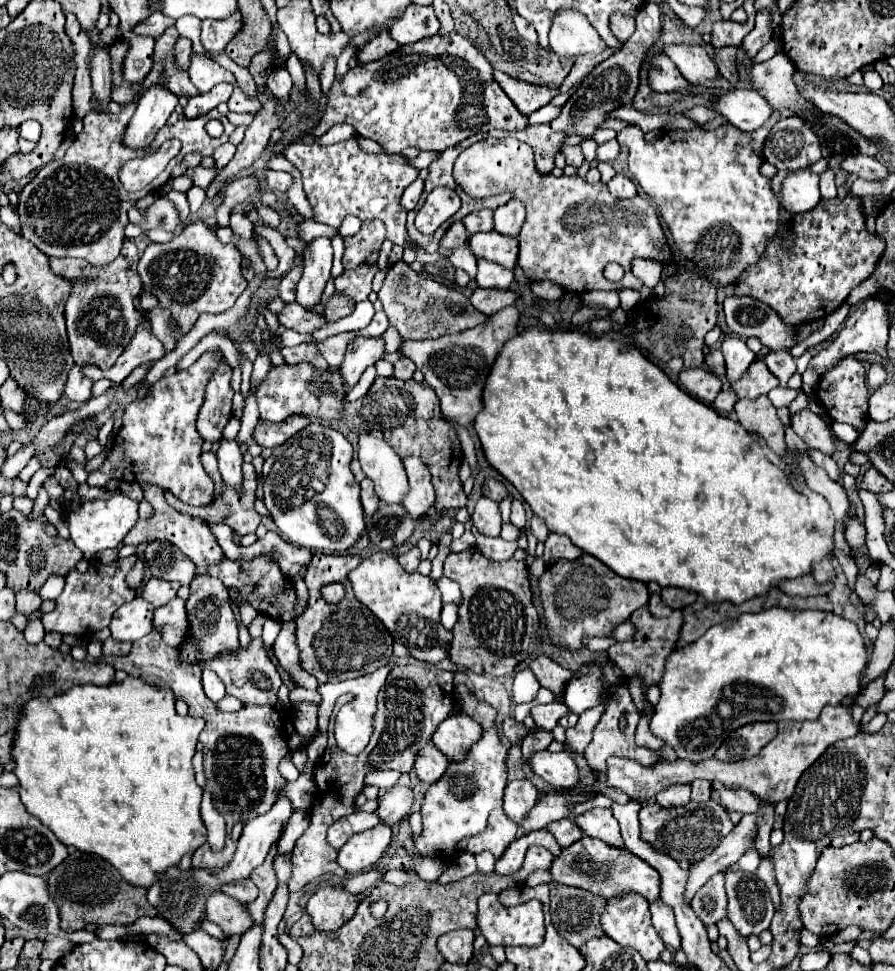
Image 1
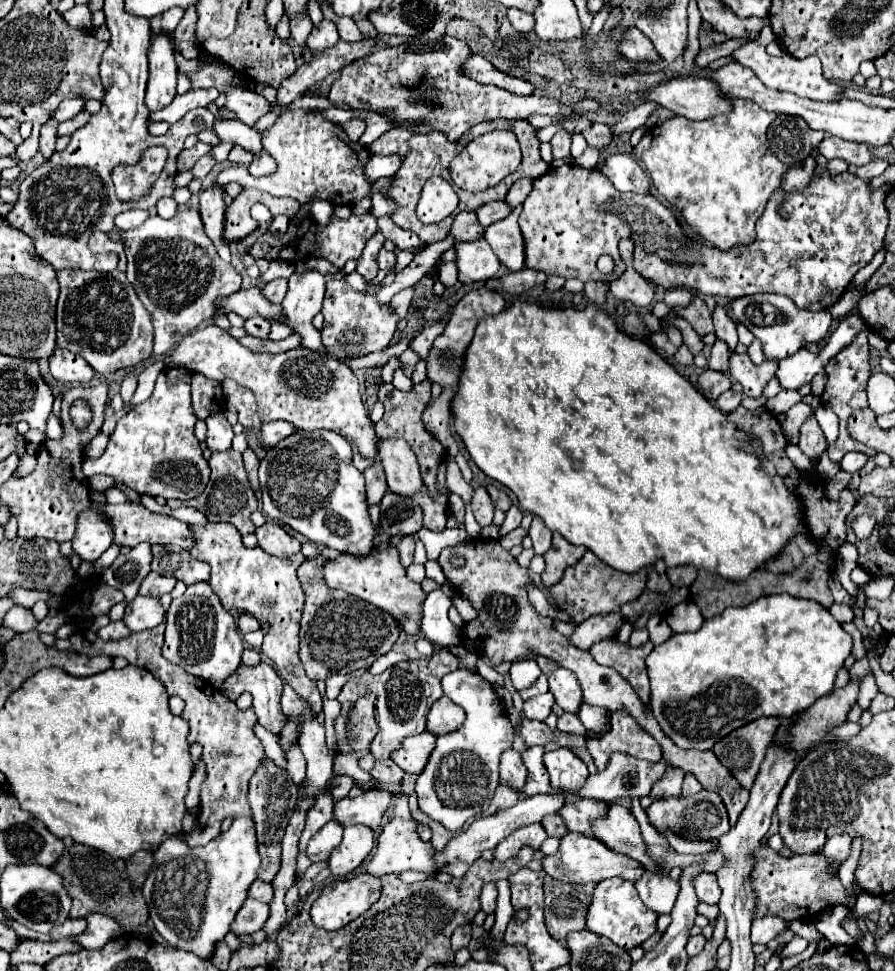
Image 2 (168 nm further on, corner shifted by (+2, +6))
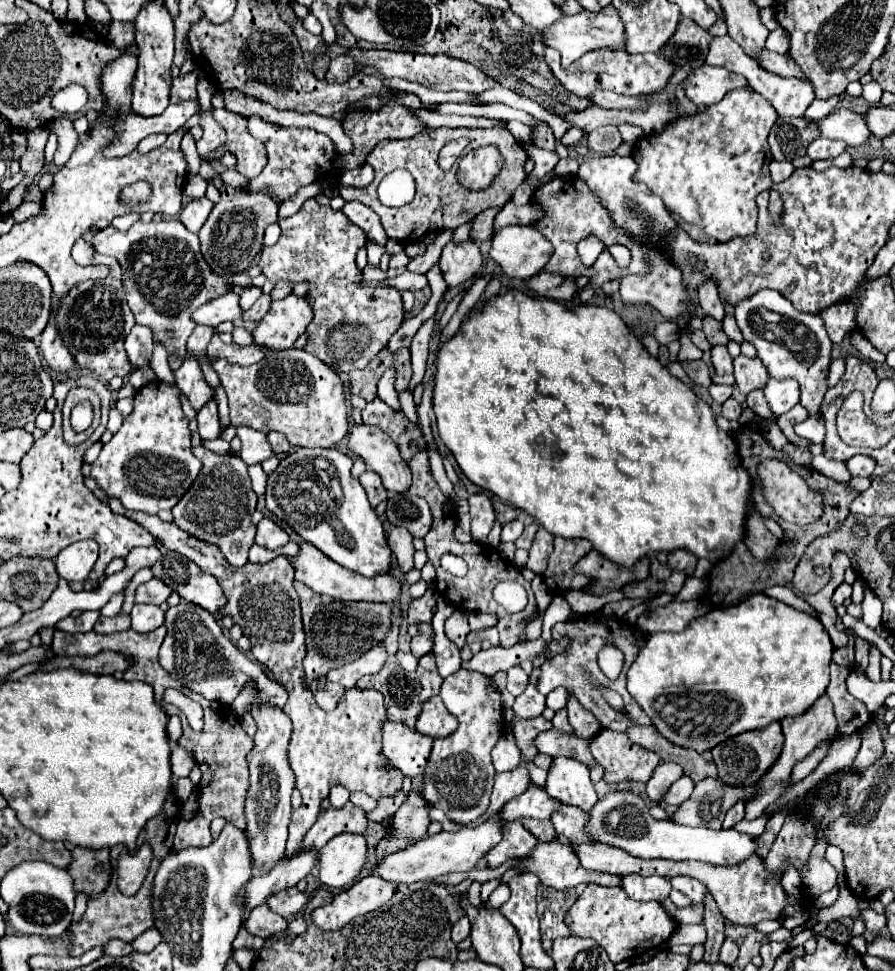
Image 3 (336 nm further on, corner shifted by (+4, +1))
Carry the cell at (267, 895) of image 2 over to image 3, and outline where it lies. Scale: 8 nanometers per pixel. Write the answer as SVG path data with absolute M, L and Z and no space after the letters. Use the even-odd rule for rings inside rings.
M291 887L291 889L285 889L285 891L279 891L275 895L271 895L267 899L267 907L283 917L293 917L297 915L303 905L309 901L309 895L307 893L301 893L297 887Z

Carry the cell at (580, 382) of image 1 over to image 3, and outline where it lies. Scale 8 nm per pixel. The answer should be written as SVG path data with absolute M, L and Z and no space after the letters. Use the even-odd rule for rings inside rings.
M511 289L505 295L483 301L469 313L457 333L437 351L433 371L433 411L441 441L453 453L459 469L471 483L491 491L503 503L527 511L553 535L565 539L589 539L601 555L621 567L633 567L633 563L649 551L675 549L685 549L699 559L705 557L711 563L717 563L725 559L725 555L733 551L735 543L743 539L751 481L749 473L741 467L735 439L715 425L711 407L707 407L707 403L697 397L689 385L671 377L671 373L653 355L649 355L625 321L607 307L579 305L575 309L567 309L563 303L543 297L539 299L519 289Z

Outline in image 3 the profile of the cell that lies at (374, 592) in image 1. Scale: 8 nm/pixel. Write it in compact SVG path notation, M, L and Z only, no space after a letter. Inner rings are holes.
M299 543L299 553L291 559L291 565L295 567L295 581L305 583L319 595L329 595L341 601L373 601L373 603L397 603L399 601L401 583L393 575L385 573L385 575L367 579L363 575L357 575L353 571L339 567L335 561L327 559L327 555L323 555L317 547L311 547L309 543Z

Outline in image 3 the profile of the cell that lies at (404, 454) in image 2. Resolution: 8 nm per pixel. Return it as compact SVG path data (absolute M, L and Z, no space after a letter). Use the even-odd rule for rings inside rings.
M353 425L347 447L383 479L389 493L405 493L411 485L409 465L401 459L397 445L373 425Z

